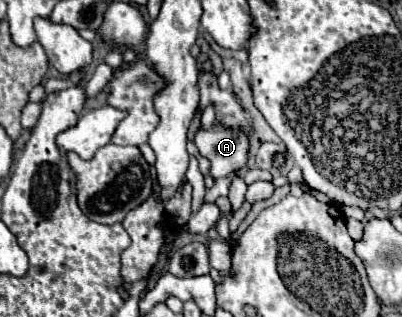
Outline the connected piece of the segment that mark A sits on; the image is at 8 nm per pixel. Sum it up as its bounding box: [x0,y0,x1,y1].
[194,123,248,179]

